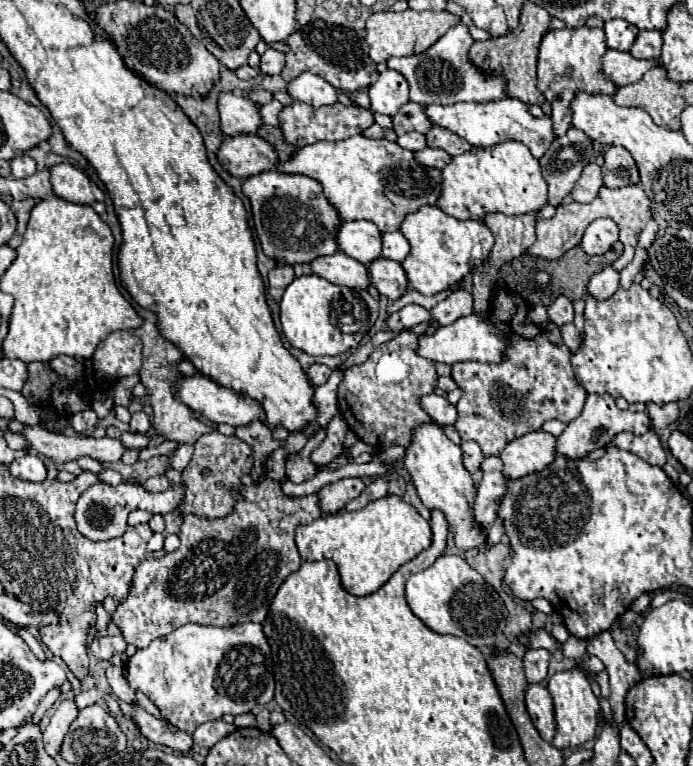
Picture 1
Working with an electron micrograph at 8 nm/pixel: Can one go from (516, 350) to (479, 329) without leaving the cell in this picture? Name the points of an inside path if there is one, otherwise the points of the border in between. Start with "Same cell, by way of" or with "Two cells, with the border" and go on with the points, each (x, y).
Two cells, with the border (451, 366), (465, 361), (498, 363), (504, 357), (504, 350), (508, 343), (507, 338), (487, 317)

